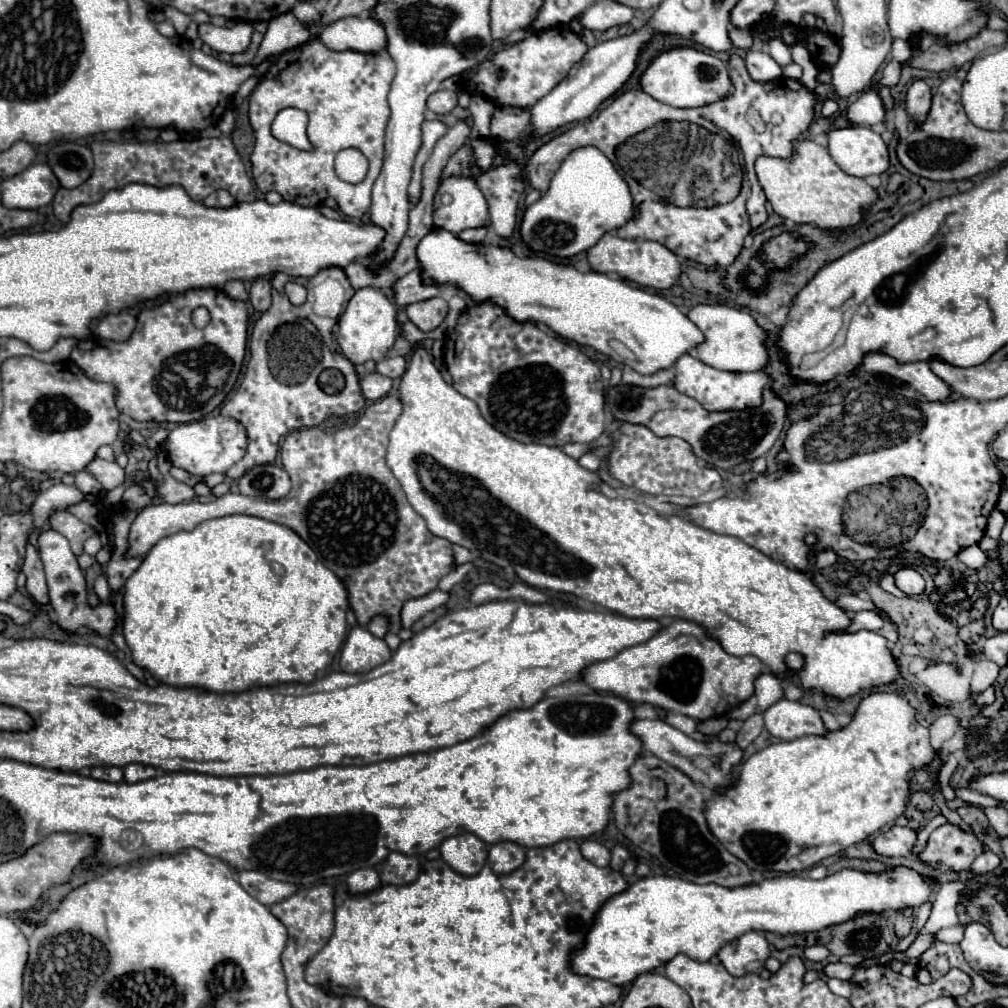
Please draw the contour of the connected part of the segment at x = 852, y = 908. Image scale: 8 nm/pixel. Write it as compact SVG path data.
M903 866L883 874L841 870L823 880L785 874L753 884L751 888L699 886L673 876L647 876L611 896L597 910L583 946L571 954L569 966L575 974L623 986L639 974L667 964L675 954L687 954L697 962L707 962L723 944L751 930L777 934L817 932L847 922L859 912L917 908L929 900L929 894L929 880Z

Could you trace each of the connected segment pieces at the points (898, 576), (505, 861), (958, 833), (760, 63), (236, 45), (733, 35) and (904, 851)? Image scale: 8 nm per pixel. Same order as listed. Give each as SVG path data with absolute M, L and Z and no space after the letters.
M901 568L895 572L895 586L909 596L917 596L925 588L923 576L913 568Z
M497 842L491 846L487 864L495 874L509 874L525 862L525 848L515 842Z
M953 824L939 826L931 832L927 848L919 854L919 860L931 864L941 872L961 872L971 868L973 860L983 852L983 844L975 834L963 832Z
M749 52L747 54L747 70L749 76L757 82L771 82L781 78L781 66L763 52Z
M237 22L233 28L199 24L199 38L215 52L227 52L227 54L245 52L251 44L251 36L253 36L251 22Z
M733 29L729 31L732 44L738 48L750 48L753 44L753 36L749 30Z
M893 826L885 832L881 832L873 842L871 848L879 856L909 856L911 848L915 844L917 832L903 826Z

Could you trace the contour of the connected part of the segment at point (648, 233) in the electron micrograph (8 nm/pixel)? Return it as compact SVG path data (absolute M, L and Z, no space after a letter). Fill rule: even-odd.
M745 192L739 196L739 200L723 204L723 208L677 208L668 202L645 200L639 206L639 212L623 228L617 230L617 236L655 240L677 256L695 260L705 266L729 266L741 254L743 242L751 232L745 202Z

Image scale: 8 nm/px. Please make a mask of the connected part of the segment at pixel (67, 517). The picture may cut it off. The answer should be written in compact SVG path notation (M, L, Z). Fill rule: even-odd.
M53 512L49 516L49 526L63 534L69 544L71 544L71 550L75 556L81 556L83 554L83 542L95 534L95 530L87 524L83 524L79 518L75 518L71 512Z

